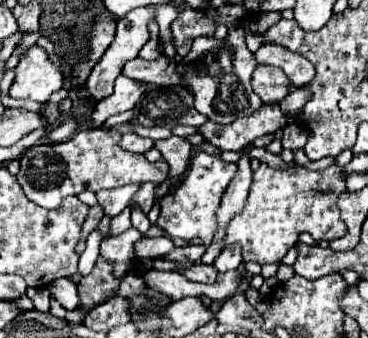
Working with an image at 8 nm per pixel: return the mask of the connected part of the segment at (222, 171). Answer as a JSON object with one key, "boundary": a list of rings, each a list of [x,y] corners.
{"boundary":[[[203,150],[195,152],[189,160],[187,176],[179,184],[179,188],[167,196],[161,198],[161,216],[157,224],[171,236],[171,238],[183,238],[193,240],[201,238],[205,246],[213,242],[213,236],[217,232],[217,208],[221,204],[221,196],[225,194],[225,186],[229,180],[233,180],[237,172],[237,164],[225,162],[217,154],[207,154]]]}

